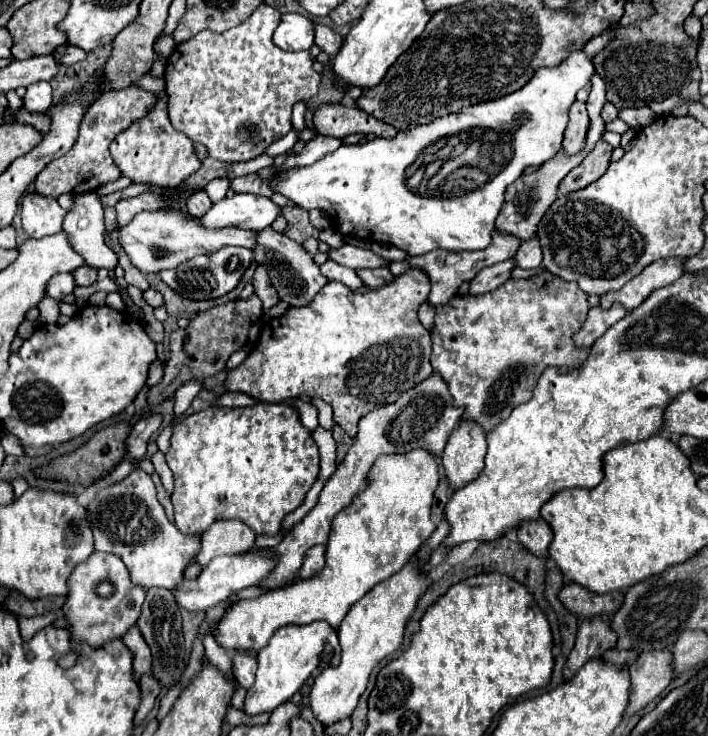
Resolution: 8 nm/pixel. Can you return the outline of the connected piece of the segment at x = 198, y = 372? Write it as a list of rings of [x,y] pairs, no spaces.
[[[254,295],[248,301],[236,299],[226,305],[212,307],[204,313],[198,313],[186,329],[176,329],[170,335],[170,359],[164,365],[164,377],[158,385],[148,389],[148,411],[156,405],[160,405],[164,399],[174,395],[178,387],[182,387],[188,381],[204,381],[206,377],[212,377],[220,373],[228,361],[228,357],[238,351],[248,341],[248,329],[252,323],[256,323],[262,315],[262,303]]]

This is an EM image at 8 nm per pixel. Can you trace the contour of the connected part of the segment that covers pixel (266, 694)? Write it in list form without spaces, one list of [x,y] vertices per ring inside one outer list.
[[[312,621],[308,625],[288,625],[278,629],[270,639],[270,643],[256,655],[258,659],[256,681],[246,693],[244,713],[250,717],[260,713],[272,713],[278,705],[288,701],[318,667],[320,651],[324,649],[324,645],[330,645],[334,655],[340,655],[338,633],[326,621]]]

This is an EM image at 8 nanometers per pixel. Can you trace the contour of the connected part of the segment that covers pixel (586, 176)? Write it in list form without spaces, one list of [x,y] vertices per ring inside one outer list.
[[[598,141],[598,145],[584,157],[584,161],[574,167],[558,185],[558,191],[562,195],[568,195],[572,191],[584,189],[590,183],[594,183],[598,177],[602,177],[610,165],[610,155],[612,155],[612,147],[606,141]]]

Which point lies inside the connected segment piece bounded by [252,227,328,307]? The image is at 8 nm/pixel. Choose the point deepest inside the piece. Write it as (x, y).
(292, 270)

